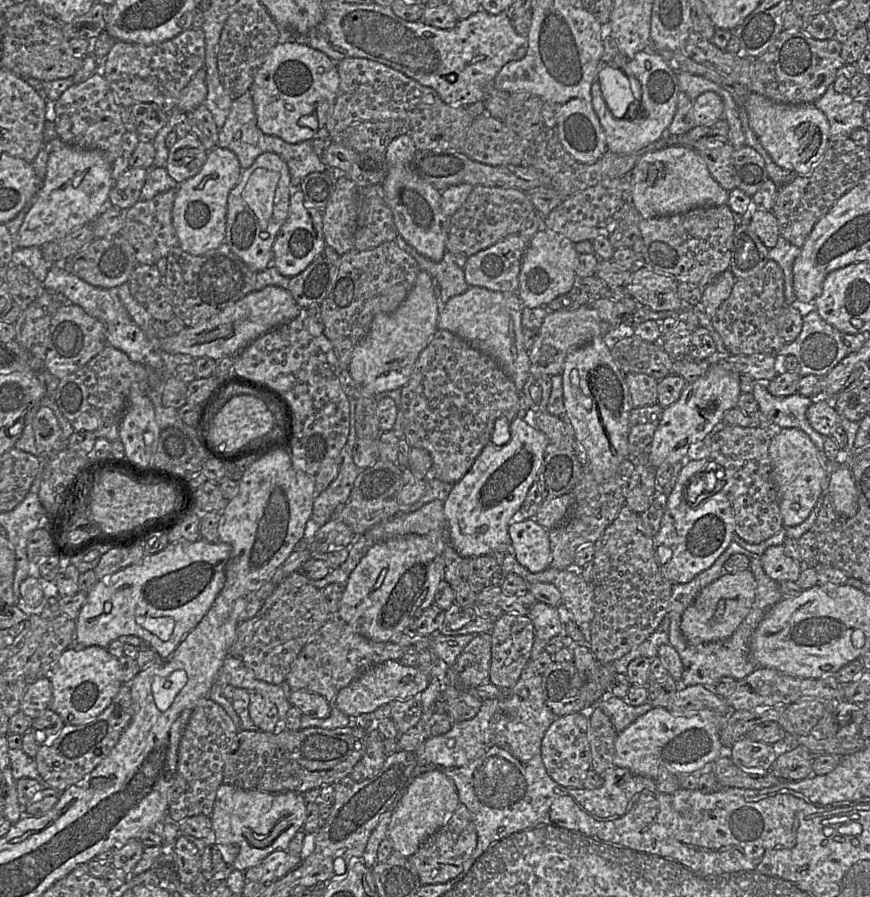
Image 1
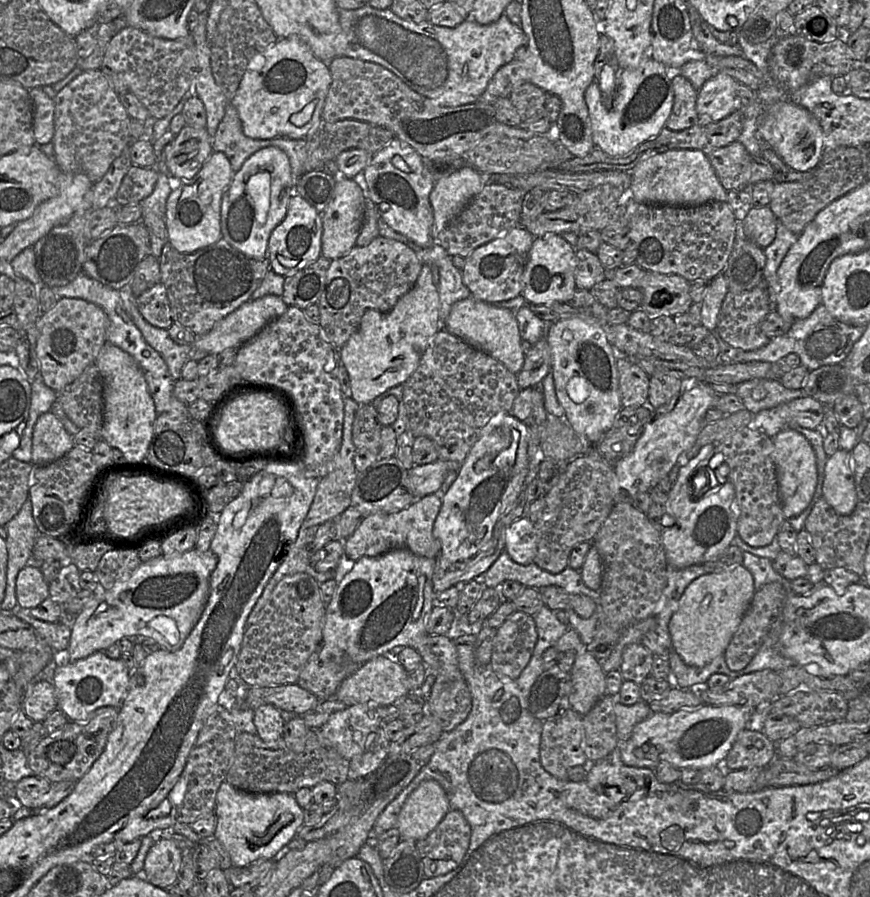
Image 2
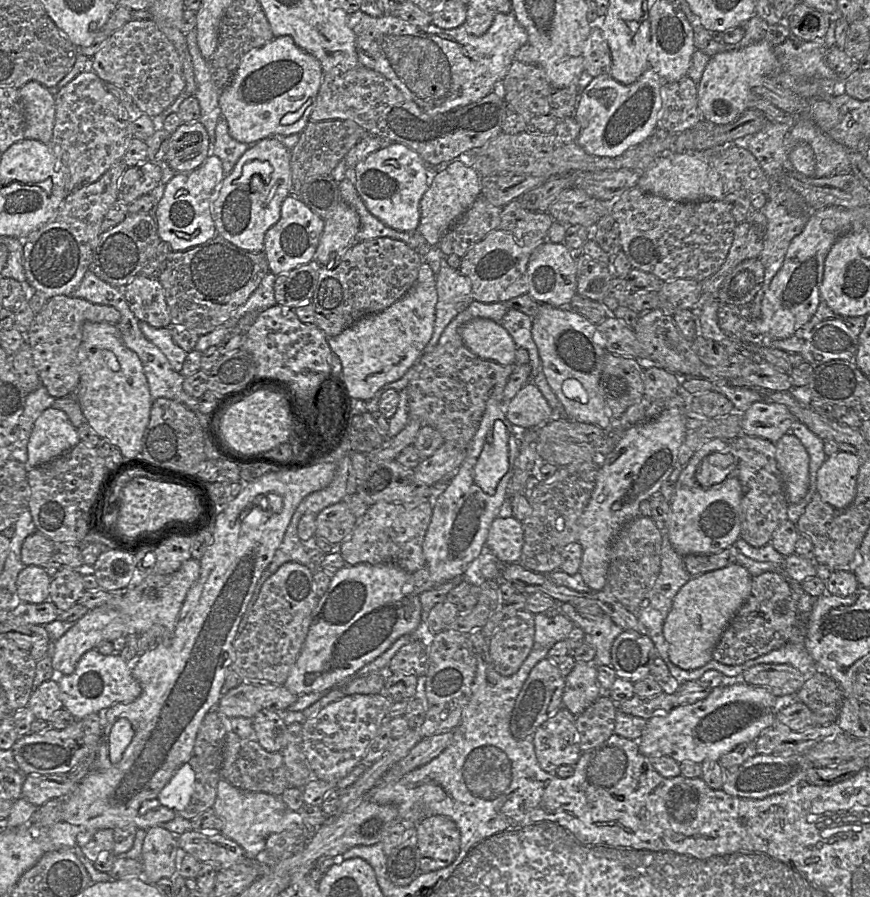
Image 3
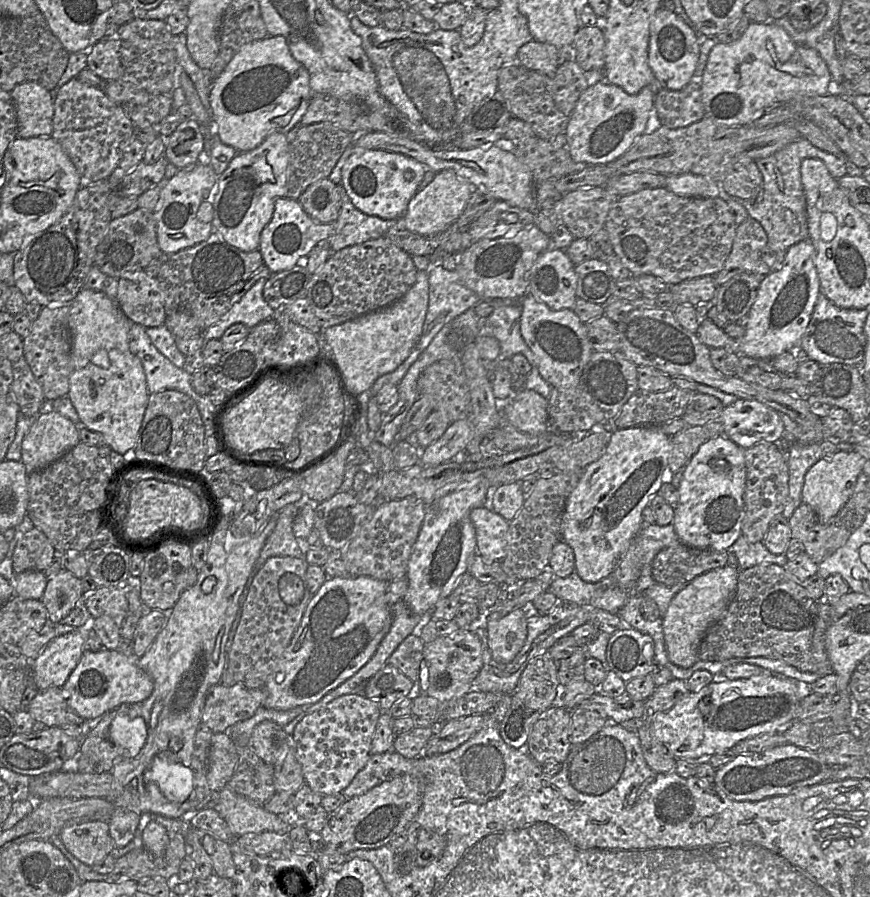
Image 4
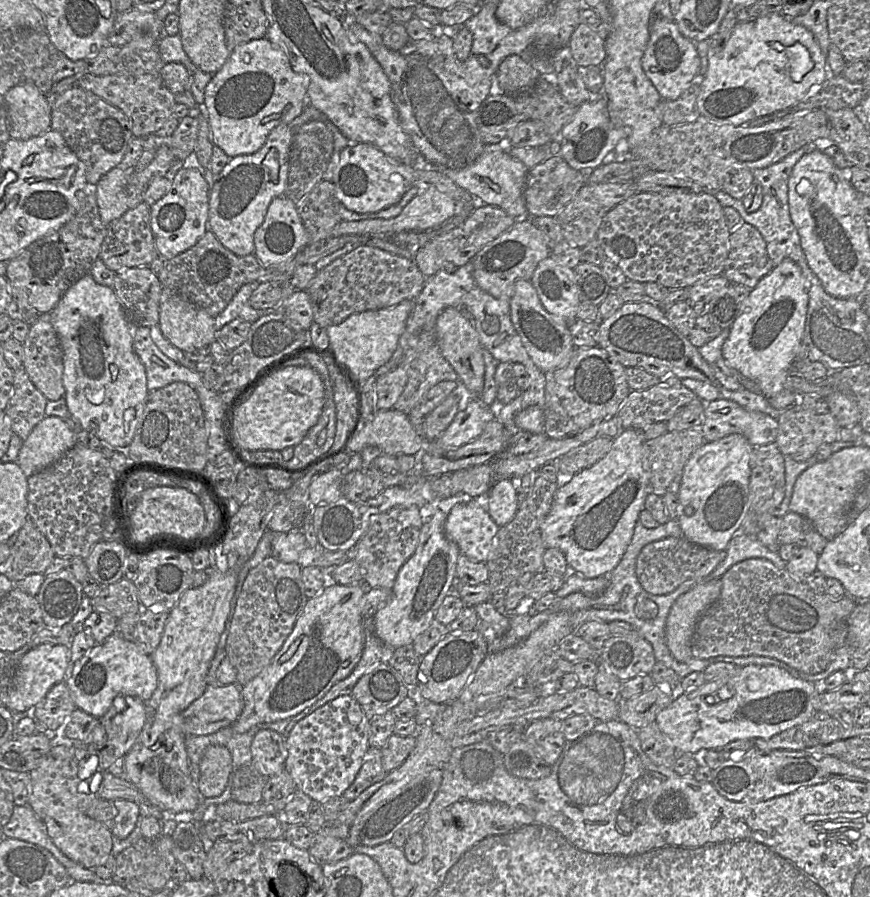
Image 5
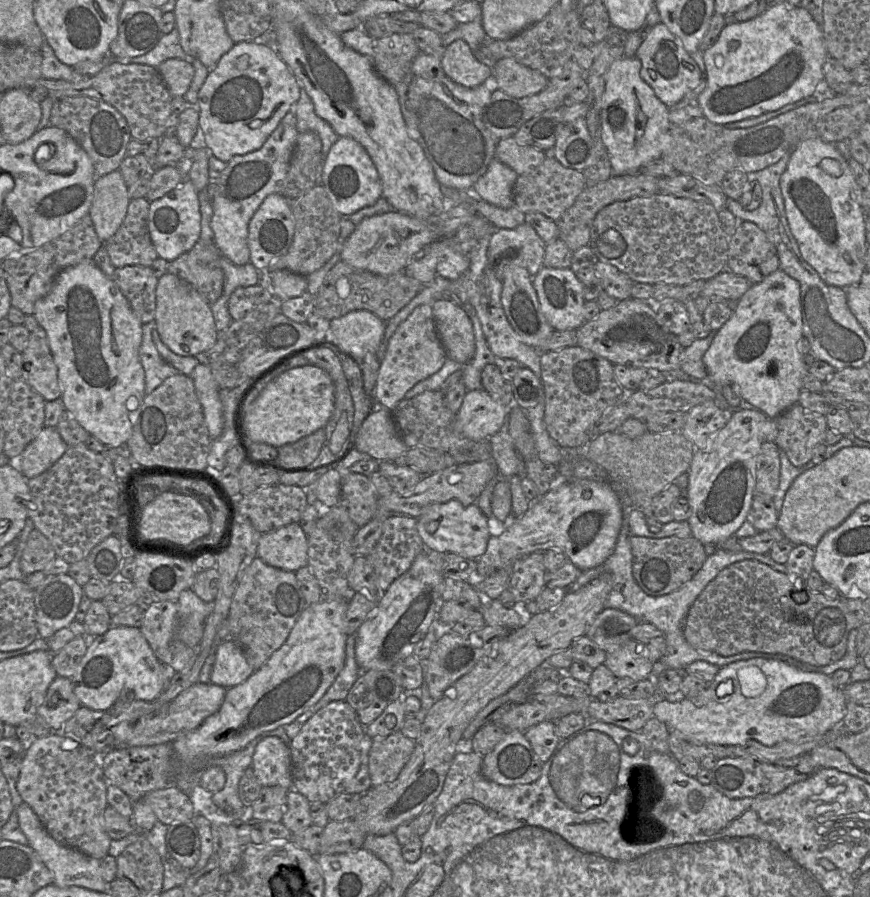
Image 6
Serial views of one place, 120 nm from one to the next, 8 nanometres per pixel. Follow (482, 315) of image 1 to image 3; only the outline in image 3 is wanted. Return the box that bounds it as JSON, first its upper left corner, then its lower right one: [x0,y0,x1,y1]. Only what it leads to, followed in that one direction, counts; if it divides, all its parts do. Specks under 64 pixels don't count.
[460,318,517,365]

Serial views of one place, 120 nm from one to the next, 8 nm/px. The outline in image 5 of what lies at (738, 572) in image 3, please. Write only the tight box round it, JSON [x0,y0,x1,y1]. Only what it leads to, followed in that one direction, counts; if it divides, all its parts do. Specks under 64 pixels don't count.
[666,578,720,662]

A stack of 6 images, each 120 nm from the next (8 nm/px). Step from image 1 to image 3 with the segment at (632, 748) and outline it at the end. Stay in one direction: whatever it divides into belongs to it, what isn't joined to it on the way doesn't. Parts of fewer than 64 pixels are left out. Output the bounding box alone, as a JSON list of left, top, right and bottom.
[638,680,776,762]

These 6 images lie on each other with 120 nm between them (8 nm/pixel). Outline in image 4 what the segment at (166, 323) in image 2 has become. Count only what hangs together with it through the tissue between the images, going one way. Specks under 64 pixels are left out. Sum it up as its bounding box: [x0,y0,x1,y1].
[116,270,167,328]

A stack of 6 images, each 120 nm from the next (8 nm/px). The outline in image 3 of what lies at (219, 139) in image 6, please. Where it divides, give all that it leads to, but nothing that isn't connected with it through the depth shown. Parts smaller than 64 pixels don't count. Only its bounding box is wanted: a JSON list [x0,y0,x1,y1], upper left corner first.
[219,36,324,145]

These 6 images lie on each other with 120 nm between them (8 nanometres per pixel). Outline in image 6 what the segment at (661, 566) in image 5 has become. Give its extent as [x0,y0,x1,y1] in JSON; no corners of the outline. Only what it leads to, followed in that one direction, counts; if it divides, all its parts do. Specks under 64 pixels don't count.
[631,536,708,596]

